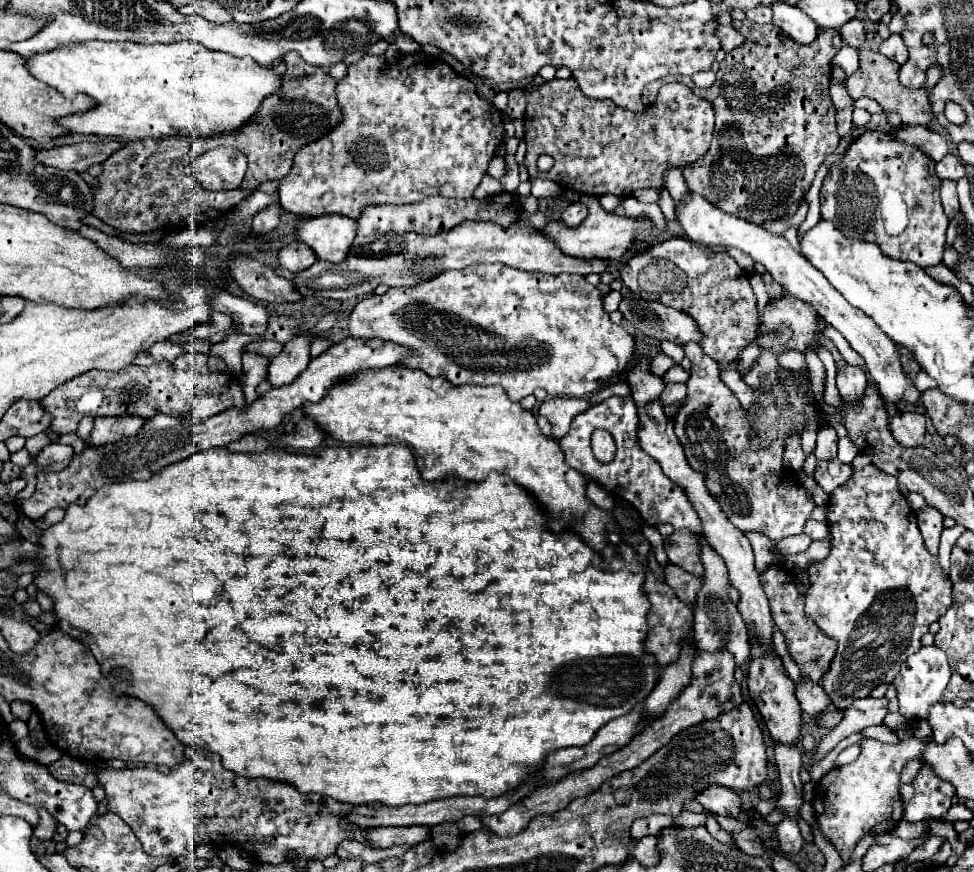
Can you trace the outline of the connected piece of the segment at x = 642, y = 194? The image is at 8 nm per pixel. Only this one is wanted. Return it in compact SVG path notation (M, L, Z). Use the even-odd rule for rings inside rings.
M656 188L636 190L632 196L634 196L636 200L640 200L640 202L658 202L658 198L660 198L660 190L656 190Z

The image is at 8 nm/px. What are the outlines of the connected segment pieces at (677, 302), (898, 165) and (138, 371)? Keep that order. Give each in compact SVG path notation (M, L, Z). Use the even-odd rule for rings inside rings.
M670 238L630 258L620 266L620 276L624 286L640 298L658 300L664 306L690 314L704 334L700 344L702 350L720 364L732 364L740 350L758 338L760 320L748 274L726 252L714 252L708 246L698 246L686 238ZM680 260L684 266L678 266Z
M866 132L854 144L850 144L844 162L832 170L830 178L824 180L820 190L820 206L824 220L834 222L834 226L838 226L838 230L842 230L846 236L850 230L862 240L876 242L890 258L910 260L922 268L942 262L946 228L950 220L940 204L940 180L934 172L934 160L918 146L898 142L890 134Z
M186 354L176 358L174 364L158 362L152 366L136 366L130 364L118 372L90 370L74 380L52 390L46 398L40 400L42 408L52 414L50 430L56 434L74 432L78 422L84 416L140 416L150 420L156 414L168 416L192 416L196 420L206 420L210 416L220 414L228 408L242 408L244 394L238 384L238 378L224 372L210 372L206 366L206 354Z

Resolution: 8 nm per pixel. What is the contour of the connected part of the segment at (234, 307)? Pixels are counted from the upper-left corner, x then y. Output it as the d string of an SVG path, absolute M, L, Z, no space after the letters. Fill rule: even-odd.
M220 292L214 296L214 310L220 310L220 312L232 316L236 332L246 332L246 334L254 334L254 336L262 336L266 332L268 310L246 298L238 298L228 292Z

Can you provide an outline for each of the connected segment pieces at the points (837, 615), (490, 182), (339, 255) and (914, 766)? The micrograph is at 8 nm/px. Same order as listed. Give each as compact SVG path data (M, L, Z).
M858 454L858 456L854 458L852 466L854 466L852 478L850 478L846 484L838 486L838 488L830 494L830 498L828 498L828 502L826 502L826 516L828 516L828 518L826 518L826 524L830 526L830 536L832 536L832 540L830 540L830 554L828 554L822 562L816 562L816 564L812 564L812 566L808 568L810 590L804 594L804 596L806 596L806 614L808 614L810 618L816 620L816 624L822 628L824 634L828 634L830 638L838 640L838 652L836 652L836 656L834 656L834 660L832 660L832 664L830 664L830 670L828 670L828 672L824 674L824 678L822 678L822 688L824 688L824 690L828 692L828 696L832 698L832 704L834 704L836 708L840 708L840 710L846 710L846 708L848 708L854 700L858 700L858 698L866 698L876 686L880 686L880 684L890 684L890 682L894 680L894 676L898 674L902 662L906 662L906 658L908 658L910 654L914 654L918 648L922 648L920 638L928 632L928 626L930 626L932 622L936 622L942 614L946 614L946 610L952 606L952 584L950 584L950 580L942 574L942 570L940 570L940 566L938 566L938 560L936 560L934 556L930 556L928 550L924 548L922 536L918 534L918 524L916 524L914 512L912 512L910 504L906 502L906 498L902 496L902 492L900 492L900 488L898 488L898 480L894 480L890 474L880 472L880 470L872 464L872 460L870 460L866 454Z
M486 174L481 180L479 186L474 191L473 196L478 199L487 198L488 196L493 196L503 192L502 185L499 180L492 178L490 175Z
M326 214L298 224L298 238L306 242L320 260L340 264L350 252L358 224L352 218Z
M910 761L905 765L900 774L900 782L903 784L910 784L912 780L917 776L921 767L921 763Z

